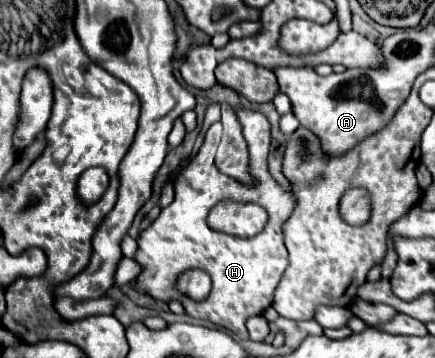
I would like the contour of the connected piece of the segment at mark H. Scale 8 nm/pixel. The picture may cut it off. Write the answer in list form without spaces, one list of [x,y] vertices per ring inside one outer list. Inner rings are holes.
[[[240,107],[236,111],[236,117],[242,125],[244,139],[248,141],[250,149],[250,167],[254,177],[258,177],[258,185],[248,187],[238,183],[232,177],[226,177],[220,173],[214,165],[216,147],[222,135],[222,125],[214,123],[204,143],[198,151],[198,155],[180,171],[174,191],[174,201],[162,209],[162,213],[156,217],[156,221],[140,233],[138,237],[138,253],[134,259],[144,267],[144,271],[138,277],[138,289],[144,293],[150,293],[154,299],[170,301],[178,299],[186,313],[190,317],[216,323],[232,333],[236,333],[240,339],[248,339],[248,331],[244,327],[246,319],[252,315],[262,315],[270,305],[274,291],[282,279],[282,273],[288,267],[288,251],[284,247],[282,237],[282,225],[288,221],[290,213],[294,211],[294,195],[280,187],[276,179],[268,171],[268,151],[270,151],[270,123],[260,111],[244,109]],[[222,199],[234,199],[244,203],[258,203],[268,211],[268,223],[266,227],[250,239],[226,239],[224,233],[210,231],[206,225],[208,211]],[[188,269],[202,269],[210,273],[212,289],[210,289],[210,301],[194,301],[182,295],[176,289],[176,279],[182,271]]]

